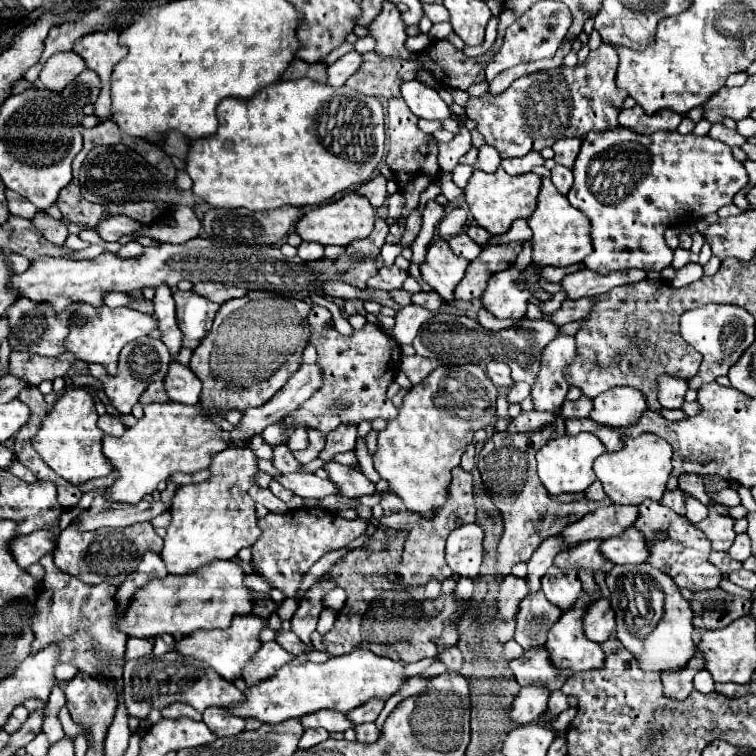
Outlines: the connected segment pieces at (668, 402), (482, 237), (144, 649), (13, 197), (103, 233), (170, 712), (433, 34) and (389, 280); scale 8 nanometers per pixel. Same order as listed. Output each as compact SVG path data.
M660 376L660 380L656 382L658 382L658 402L664 408L682 408L688 382L674 376Z
M468 226L466 228L466 234L478 244L478 246L486 246L488 242L490 242L490 234L484 230L484 228L480 228L480 226Z
M128 638L128 642L126 642L126 660L148 656L148 654L152 654L152 642L150 640Z
M6 190L6 198L8 198L8 208L10 208L12 216L20 216L20 218L28 218L28 220L34 218L36 206L32 206L28 200L24 200L24 196L20 196L12 190Z
M108 216L108 218L100 220L100 224L96 226L96 232L106 242L116 242L124 234L140 234L140 230L142 230L142 226L134 220L130 220L128 216Z
M172 704L162 710L164 718L192 718L192 720L202 720L202 714L196 712L192 706L186 704Z
M444 22L444 24L434 24L428 36L430 36L432 40L444 40L450 32L452 32L452 26L450 26L448 22Z
M384 266L376 272L376 276L372 276L368 280L368 288L376 288L376 290L394 290L394 288L402 288L404 280L408 278L406 272L402 272L398 266Z

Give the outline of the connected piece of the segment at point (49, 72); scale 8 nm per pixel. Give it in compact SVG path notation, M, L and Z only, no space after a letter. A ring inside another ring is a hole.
M58 52L50 56L38 76L38 84L52 90L62 92L82 70L86 68L84 60L80 60L74 52Z

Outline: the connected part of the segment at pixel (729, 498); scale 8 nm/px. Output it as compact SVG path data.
M724 488L724 490L712 492L710 496L714 498L716 504L724 504L724 506L738 506L740 504L740 496L734 488Z

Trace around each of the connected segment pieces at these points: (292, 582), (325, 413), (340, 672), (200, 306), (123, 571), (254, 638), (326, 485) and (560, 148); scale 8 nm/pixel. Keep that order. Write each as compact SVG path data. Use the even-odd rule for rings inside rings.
M304 506L290 510L288 514L266 514L258 520L258 526L262 528L262 536L252 546L250 564L272 588L284 592L286 598L294 598L302 576L312 568L312 564L326 552L348 546L354 538L366 532L368 524L362 518L346 520L322 506Z
M312 304L308 314L310 322L310 344L316 346L316 364L322 370L322 386L314 392L310 400L300 404L292 416L284 418L284 426L304 426L328 434L340 424L360 424L362 420L372 422L374 418L392 420L398 416L396 406L388 400L386 390L394 382L400 366L400 344L388 336L382 328L368 322L362 330L350 336L342 336L332 328L332 314L328 308Z
M356 648L352 654L330 658L324 664L284 664L274 676L262 680L256 686L246 686L244 700L240 704L228 706L234 716L256 718L262 724L280 724L290 718L306 716L308 712L318 712L332 708L336 712L350 712L370 698L390 698L404 684L404 664L376 656L368 648Z
M182 290L174 292L174 300L176 300L176 320L184 334L182 344L194 350L200 344L200 340L204 340L204 336L210 332L212 326L212 318L208 312L210 300L198 296L196 292L182 292Z
M72 522L66 530L62 530L58 538L58 546L54 552L54 564L60 568L60 572L76 576L82 582L88 584L100 584L100 582L114 582L122 584L134 570L136 564L140 564L140 556L148 550L160 552L162 548L162 538L154 532L154 526L150 522L140 522L134 524L132 530L114 530L100 534L96 538L96 532L80 532L76 522Z
M234 616L232 618L232 626L226 630L200 630L194 632L186 638L182 638L180 642L176 642L176 650L184 656L192 656L196 660L206 662L208 666L212 666L222 678L226 680L234 680L244 664L250 660L250 656L260 648L260 632L268 626L268 620L258 618L258 616Z
M294 472L294 474L282 474L282 476L274 476L284 488L292 490L294 494L302 496L302 498L324 498L330 494L338 494L336 486L328 480L328 478L318 478L314 474L302 474L302 472Z
M562 138L552 146L552 150L554 150L556 164L572 168L574 160L578 156L578 150L580 150L580 140L578 138Z

